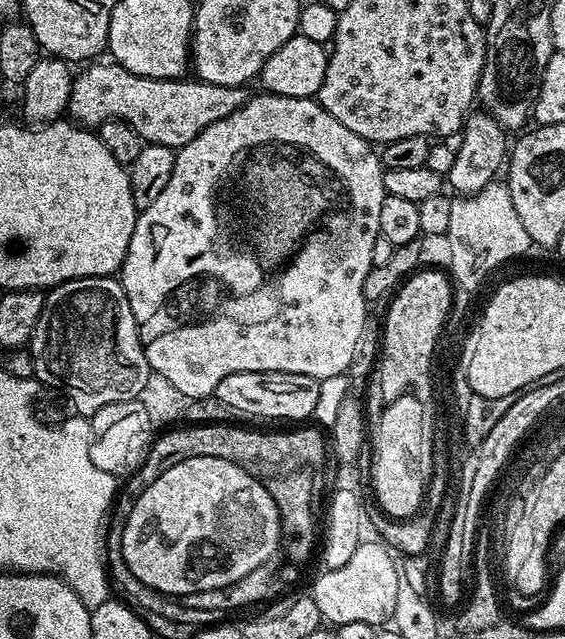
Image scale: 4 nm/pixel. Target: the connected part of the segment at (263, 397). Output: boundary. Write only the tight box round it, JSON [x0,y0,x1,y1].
[214,370,320,424]

